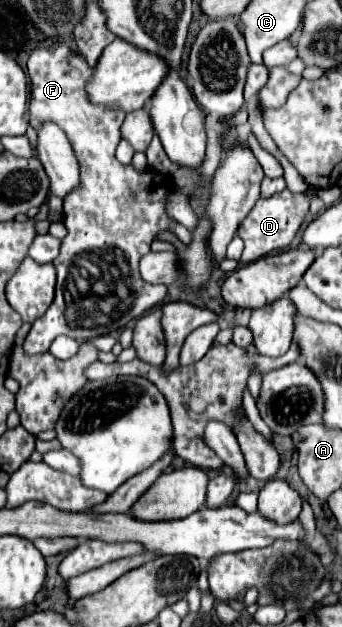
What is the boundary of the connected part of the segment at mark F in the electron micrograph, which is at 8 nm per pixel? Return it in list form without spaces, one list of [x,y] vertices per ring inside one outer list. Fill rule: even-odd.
[[[65,44],[53,50],[35,50],[27,60],[27,76],[31,82],[31,100],[29,100],[31,126],[39,128],[45,120],[61,126],[61,130],[67,134],[69,142],[73,144],[73,150],[81,166],[81,188],[77,188],[77,192],[71,192],[65,198],[63,224],[67,226],[69,234],[63,238],[61,254],[53,262],[57,268],[55,300],[49,306],[49,310],[33,324],[23,344],[27,354],[43,354],[49,350],[51,342],[61,334],[71,336],[77,342],[85,342],[103,334],[113,334],[129,326],[143,312],[151,310],[167,296],[167,286],[143,282],[139,274],[139,260],[151,252],[151,242],[157,240],[157,234],[169,230],[173,224],[173,218],[167,214],[167,198],[173,190],[173,178],[149,168],[137,170],[133,164],[121,164],[115,158],[115,148],[117,148],[115,144],[119,144],[121,140],[119,128],[123,124],[125,112],[107,110],[89,104],[85,96],[85,80],[89,80],[91,68],[79,52],[73,52]]]

